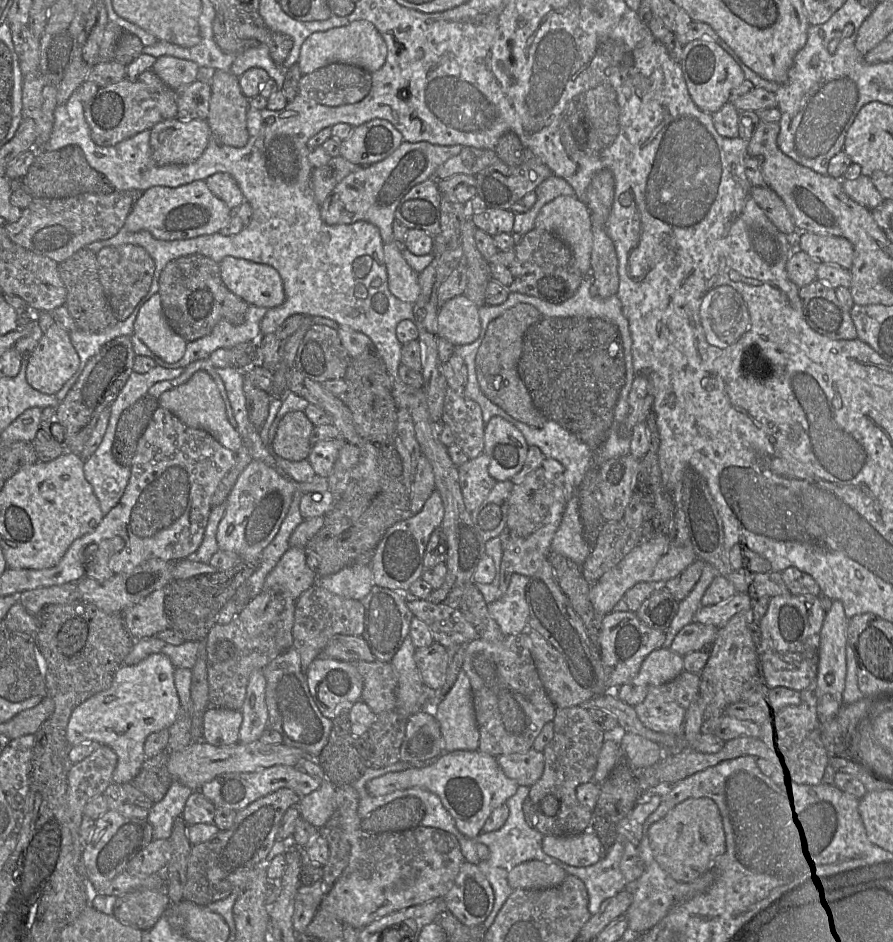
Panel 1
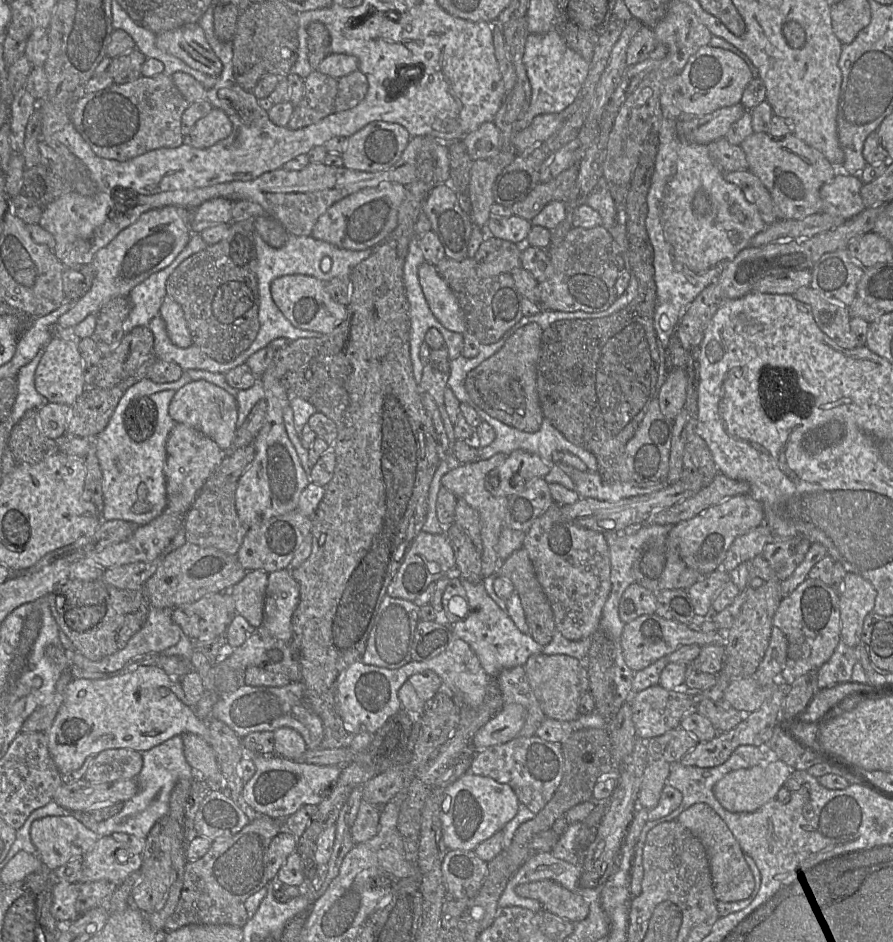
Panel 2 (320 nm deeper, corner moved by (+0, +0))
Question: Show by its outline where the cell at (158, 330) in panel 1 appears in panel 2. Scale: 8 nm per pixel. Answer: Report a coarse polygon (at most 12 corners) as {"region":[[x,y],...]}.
{"region":[[166,296],[159,315],[175,346],[193,345],[184,312]]}

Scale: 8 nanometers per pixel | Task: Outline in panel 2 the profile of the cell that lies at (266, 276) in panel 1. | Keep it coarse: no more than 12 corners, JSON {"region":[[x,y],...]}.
{"region":[[285,275],[273,301],[299,329],[331,335],[346,317],[324,282]]}

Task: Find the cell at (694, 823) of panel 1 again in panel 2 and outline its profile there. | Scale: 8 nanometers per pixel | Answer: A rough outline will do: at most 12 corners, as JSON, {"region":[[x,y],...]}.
{"region":[[707,804],[676,820],[704,846],[716,900],[747,899],[752,873]]}

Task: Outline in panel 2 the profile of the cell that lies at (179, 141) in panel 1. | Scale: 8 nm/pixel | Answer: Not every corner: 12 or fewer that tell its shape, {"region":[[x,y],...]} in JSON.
{"region":[[213,108],[199,119],[186,143],[205,149],[227,138],[232,122]]}

